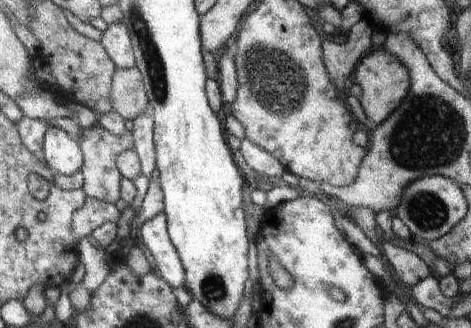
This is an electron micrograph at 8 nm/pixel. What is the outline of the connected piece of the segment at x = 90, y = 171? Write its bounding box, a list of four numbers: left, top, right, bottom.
[79,123,133,204]

